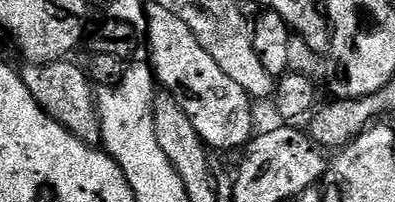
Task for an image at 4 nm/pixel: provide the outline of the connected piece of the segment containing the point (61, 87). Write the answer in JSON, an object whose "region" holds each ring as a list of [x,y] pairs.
{"region":[[[74,61],[60,63],[44,63],[41,65],[26,65],[20,74],[24,85],[32,93],[32,97],[42,106],[45,115],[50,115],[66,131],[71,131],[77,139],[91,145],[97,144],[102,137],[102,127],[98,123],[98,108],[96,106],[96,91],[92,86],[87,72],[82,71]]]}

